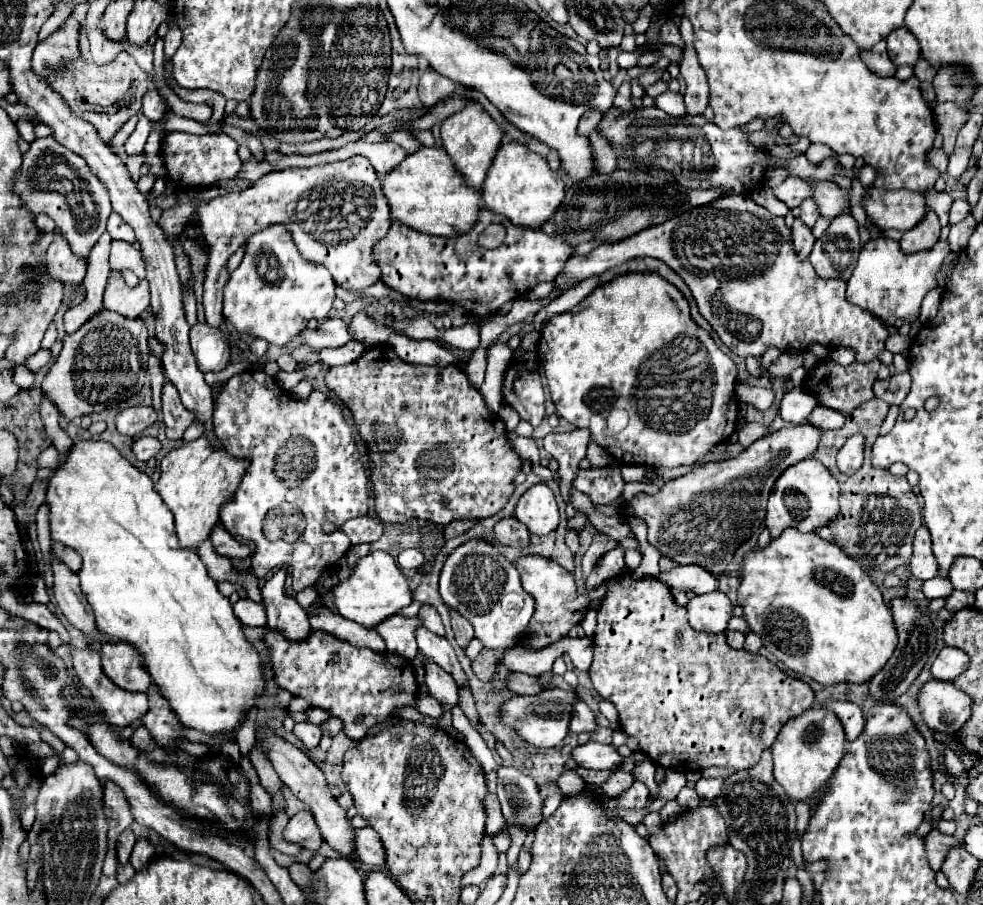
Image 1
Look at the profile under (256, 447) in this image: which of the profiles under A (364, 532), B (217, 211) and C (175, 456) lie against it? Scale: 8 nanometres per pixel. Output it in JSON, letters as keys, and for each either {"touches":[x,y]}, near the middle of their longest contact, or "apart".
{"A":{"touches":[349,519]},"B":"apart","C":{"touches":[239,483]}}

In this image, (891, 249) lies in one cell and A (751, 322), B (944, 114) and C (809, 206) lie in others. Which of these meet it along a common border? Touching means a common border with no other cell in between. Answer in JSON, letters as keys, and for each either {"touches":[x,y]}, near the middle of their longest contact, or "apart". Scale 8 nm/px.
{"A":{"touches":[861,307]},"B":"apart","C":"apart"}

